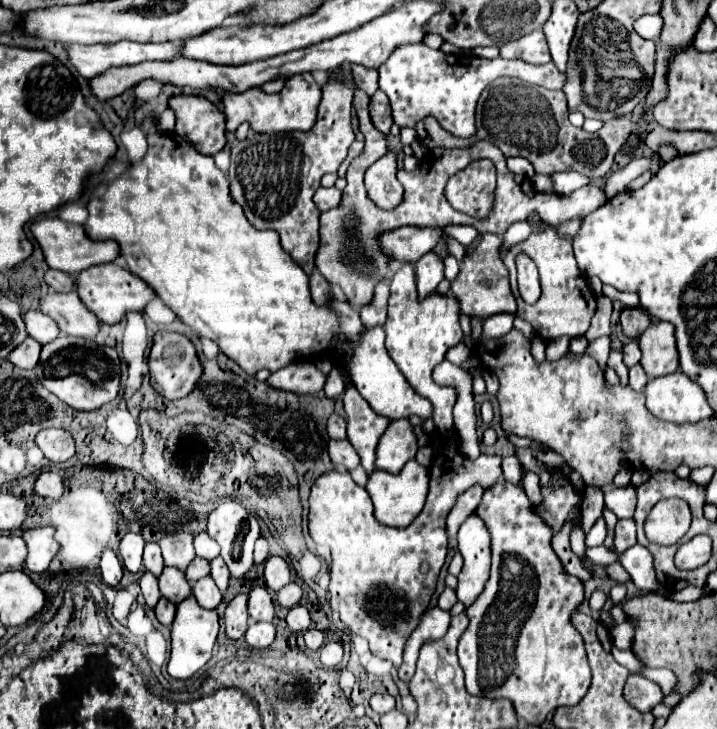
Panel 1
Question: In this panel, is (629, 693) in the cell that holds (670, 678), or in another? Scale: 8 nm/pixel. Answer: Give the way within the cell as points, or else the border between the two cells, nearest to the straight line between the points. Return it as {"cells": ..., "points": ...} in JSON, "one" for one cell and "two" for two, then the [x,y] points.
{"cells":"two","points":[[638,674],[652,680],[652,682],[656,682],[662,689],[665,697]]}

